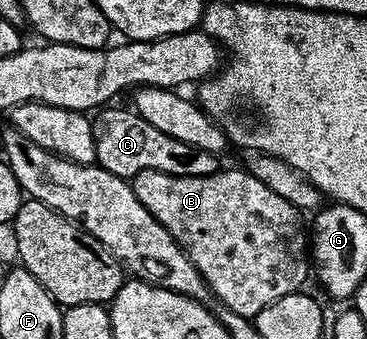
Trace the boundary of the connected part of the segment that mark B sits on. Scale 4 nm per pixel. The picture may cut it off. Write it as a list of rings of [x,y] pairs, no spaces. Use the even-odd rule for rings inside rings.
[[[140,170],[140,174],[132,178],[132,187],[148,214],[172,234],[196,270],[200,270],[217,303],[252,318],[260,314],[264,306],[272,306],[272,302],[303,287],[306,271],[309,273],[312,268],[308,259],[308,232],[302,229],[303,213],[294,208],[292,202],[284,202],[276,190],[268,190],[251,172],[219,170],[207,176],[173,176],[160,170]]]

